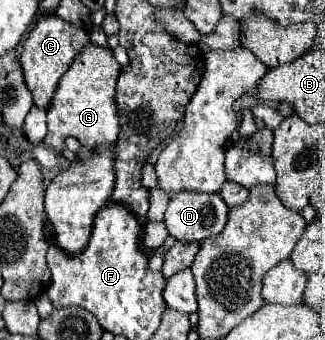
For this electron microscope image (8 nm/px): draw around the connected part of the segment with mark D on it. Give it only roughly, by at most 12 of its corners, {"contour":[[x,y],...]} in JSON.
{"contour":[[183,192],[169,200],[167,232],[197,242],[225,228],[219,194]]}

